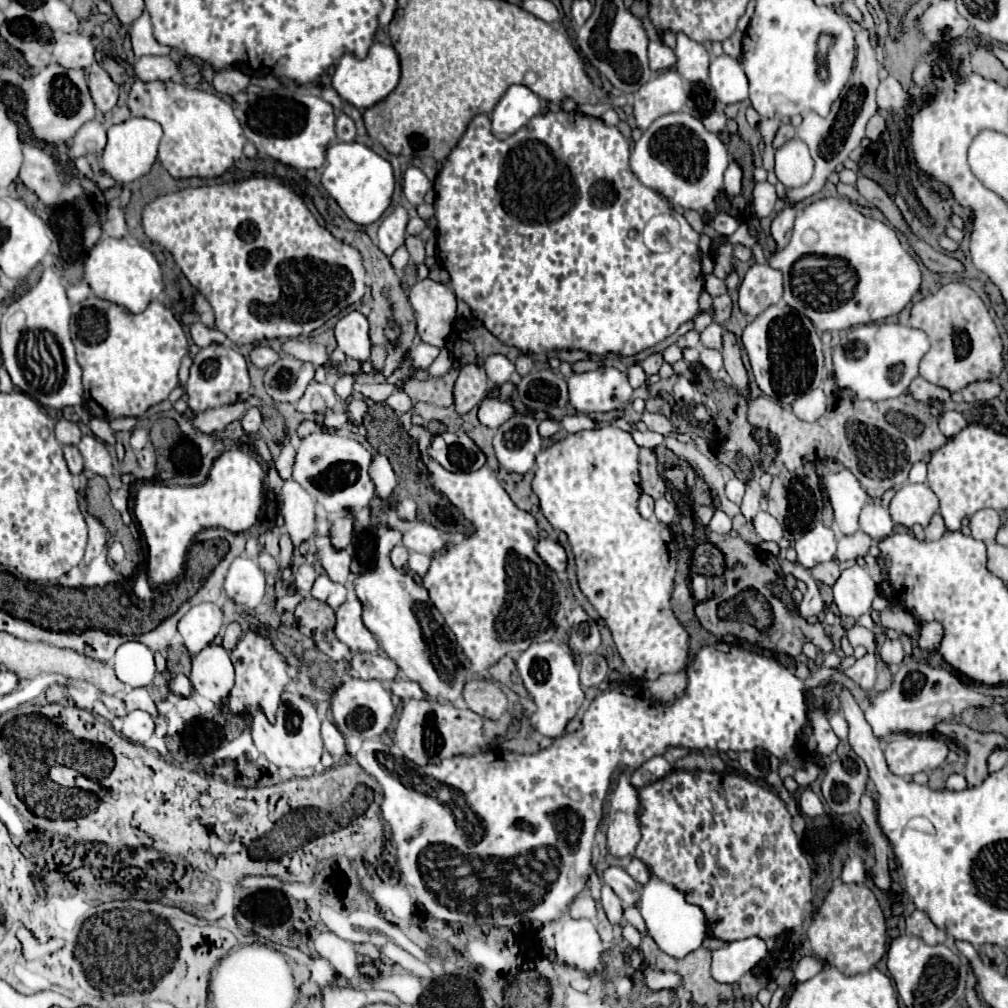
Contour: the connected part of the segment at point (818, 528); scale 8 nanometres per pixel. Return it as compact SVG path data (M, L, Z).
M816 524L810 532L806 532L806 536L802 536L796 542L796 554L798 554L798 564L808 572L814 566L832 560L836 554L836 540L832 528Z

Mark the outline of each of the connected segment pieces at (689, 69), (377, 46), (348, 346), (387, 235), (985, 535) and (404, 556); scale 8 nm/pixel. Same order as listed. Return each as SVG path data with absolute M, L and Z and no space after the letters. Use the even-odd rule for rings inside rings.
M678 32L678 64L676 70L690 82L704 82L708 78L708 64L710 64L710 52L704 44L694 42L684 32Z
M374 40L366 58L356 58L354 54L342 56L342 60L336 64L336 70L332 74L332 88L340 94L342 100L350 102L358 110L364 110L384 100L396 88L398 80L400 80L400 58L394 46Z
M352 310L344 318L340 318L334 326L334 336L338 342L338 348L354 360L368 360L370 354L370 336L368 336L368 318Z
M398 206L392 214L388 214L378 228L378 248L386 254L392 256L400 246L406 242L406 222L408 214L404 206Z
M984 508L984 510L978 510L972 518L970 518L970 528L972 528L972 536L976 540L982 540L988 548L998 548L998 544L994 542L994 536L1000 528L1002 520L1000 520L1000 514L992 508Z
M404 544L394 546L394 550L392 550L392 564L394 564L394 568L402 570L408 564L408 556L410 556L410 552L408 552L408 548Z

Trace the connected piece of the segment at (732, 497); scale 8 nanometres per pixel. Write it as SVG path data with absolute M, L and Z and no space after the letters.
M730 478L730 480L726 480L724 496L726 496L730 502L734 502L734 504L742 504L745 490L745 482L738 480L738 478Z

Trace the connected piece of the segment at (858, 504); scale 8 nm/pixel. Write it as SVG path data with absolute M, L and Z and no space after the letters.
M844 470L840 474L826 474L824 488L834 508L838 530L844 534L854 534L858 530L858 516L868 500L868 494L862 490L850 470Z

